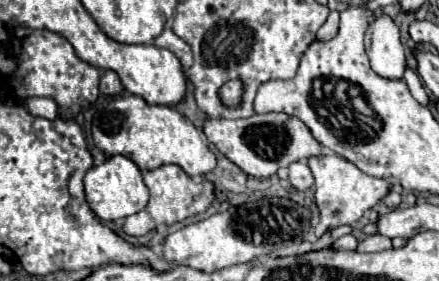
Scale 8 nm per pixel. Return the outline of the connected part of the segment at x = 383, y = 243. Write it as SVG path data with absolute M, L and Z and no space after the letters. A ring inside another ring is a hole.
M383 234L365 236L357 246L359 252L381 252L381 250L389 250L389 248L391 248L391 238L383 236Z

